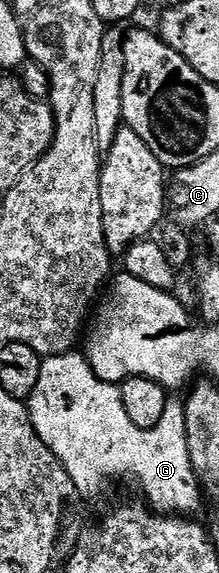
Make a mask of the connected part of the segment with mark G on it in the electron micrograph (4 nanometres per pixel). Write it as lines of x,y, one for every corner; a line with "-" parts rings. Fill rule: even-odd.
79,351
63,352
57,356
46,356
42,359
42,374
38,374
38,386
34,386
34,394
26,403
32,419
34,430
46,446
66,466
66,474
74,478
74,486
78,486
80,495
88,498
96,496
104,488
107,480
116,480
119,476
129,476
140,483
149,505
161,514
196,514
202,505
200,483
192,469
190,450
186,446
186,414
184,405
176,398
169,399
166,414
162,414
162,422
153,428
139,428
130,422
130,414
126,414
126,406
122,406
122,394
117,385
106,382
94,374
87,355

